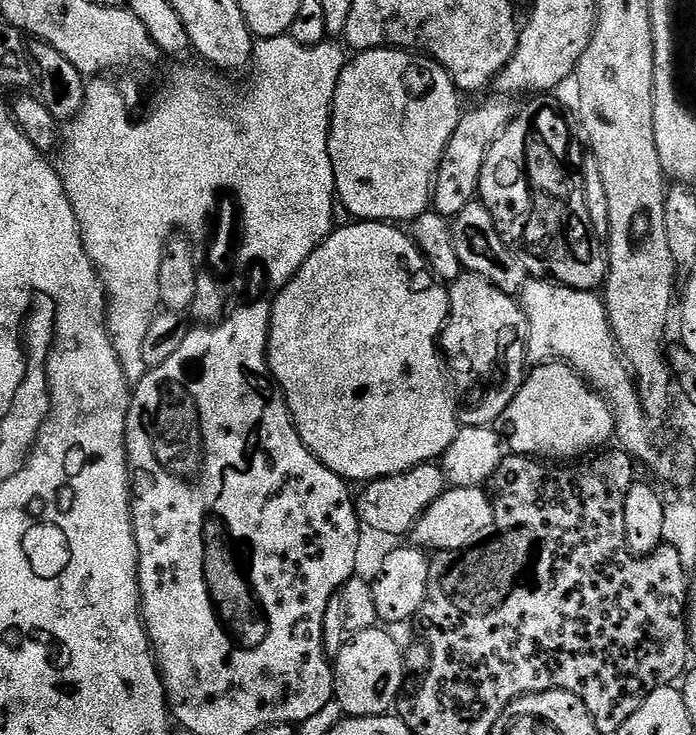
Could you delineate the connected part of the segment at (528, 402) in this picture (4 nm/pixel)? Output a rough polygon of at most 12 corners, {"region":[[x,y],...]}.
{"region":[[533,368],[494,425],[513,455],[572,460],[613,439],[575,369]]}

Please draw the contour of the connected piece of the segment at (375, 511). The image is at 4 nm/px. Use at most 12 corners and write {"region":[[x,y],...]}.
{"region":[[439,463],[367,481],[361,524],[407,537],[446,491]]}

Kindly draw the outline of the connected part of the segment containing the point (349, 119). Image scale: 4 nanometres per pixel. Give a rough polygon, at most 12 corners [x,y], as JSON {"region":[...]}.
{"region":[[355,53],[328,128],[349,217],[429,211],[461,93],[435,60]]}

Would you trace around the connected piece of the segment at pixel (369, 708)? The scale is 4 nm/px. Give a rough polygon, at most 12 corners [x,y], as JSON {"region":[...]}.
{"region":[[383,627],[345,639],[334,698],[349,717],[391,713],[400,644]]}

